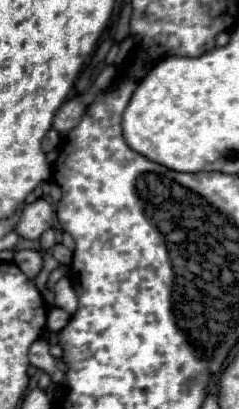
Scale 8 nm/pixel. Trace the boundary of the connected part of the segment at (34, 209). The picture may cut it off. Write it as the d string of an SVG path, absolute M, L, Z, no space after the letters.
M36 200L32 204L28 204L20 216L20 222L16 224L16 232L22 236L22 238L28 238L28 240L36 240L42 236L44 230L48 230L52 226L52 208L46 200Z

